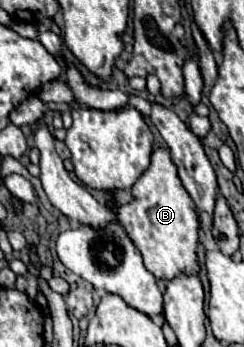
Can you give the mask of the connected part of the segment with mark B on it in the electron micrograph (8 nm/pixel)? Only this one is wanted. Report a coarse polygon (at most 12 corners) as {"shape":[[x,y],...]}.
{"shape":[[168,148],[116,214],[156,278],[198,272],[198,214]]}

